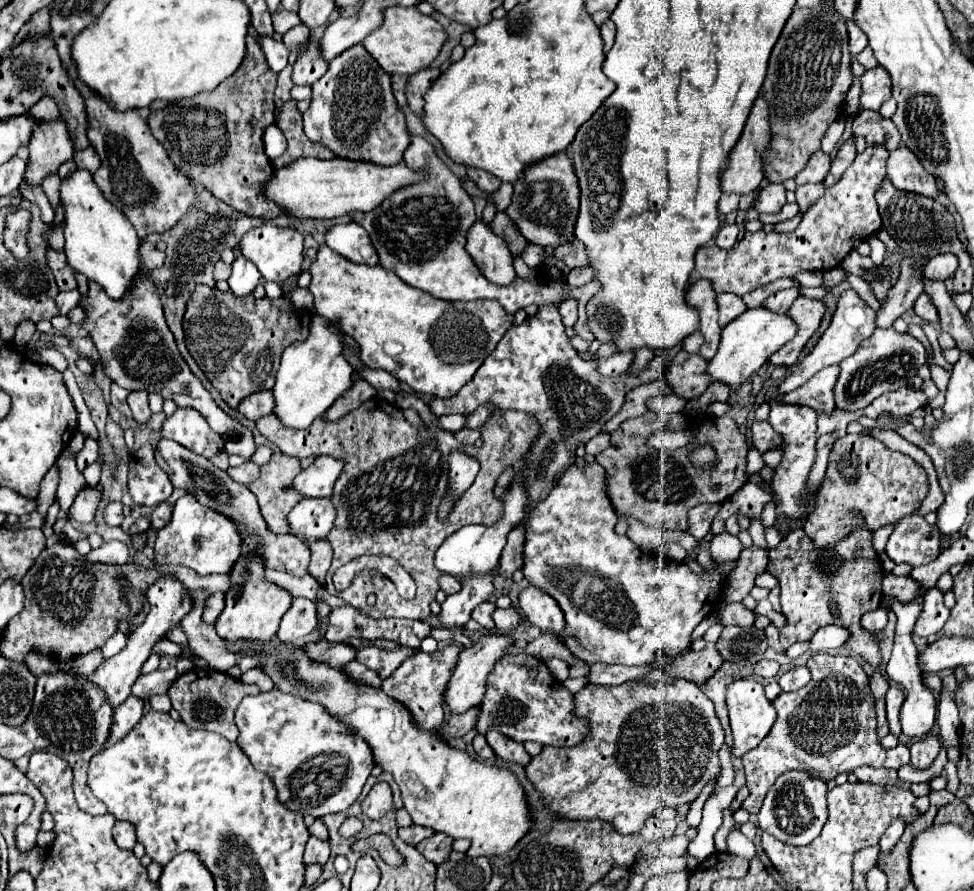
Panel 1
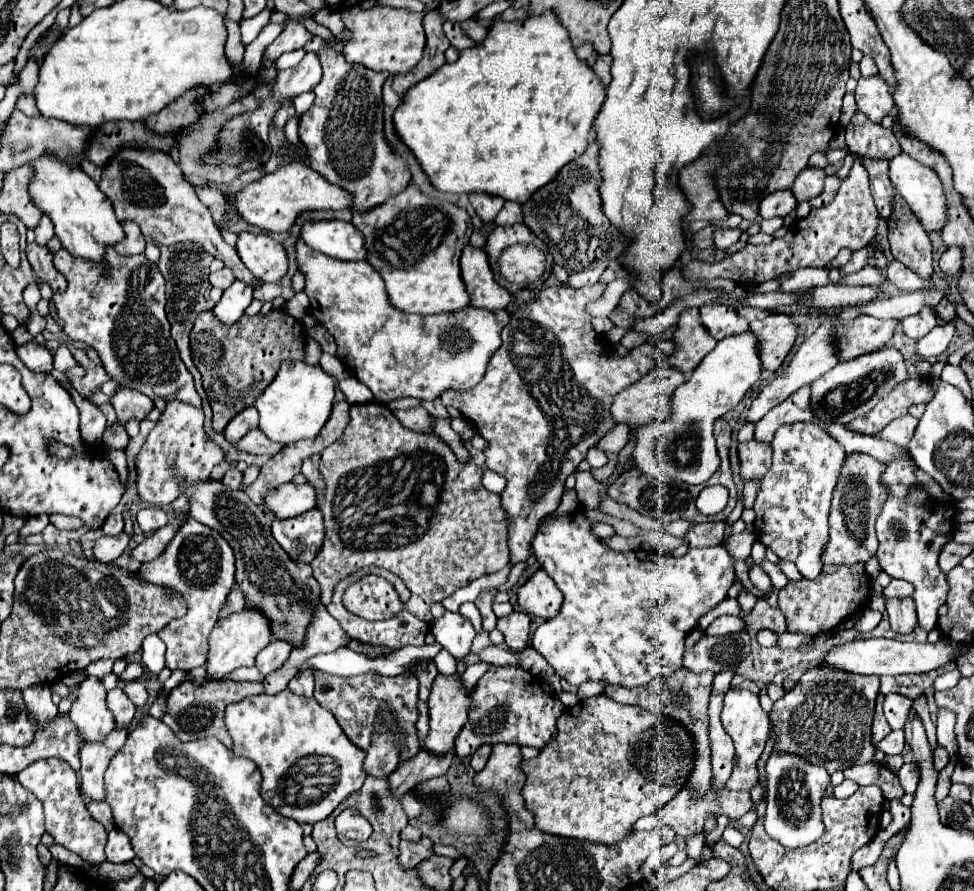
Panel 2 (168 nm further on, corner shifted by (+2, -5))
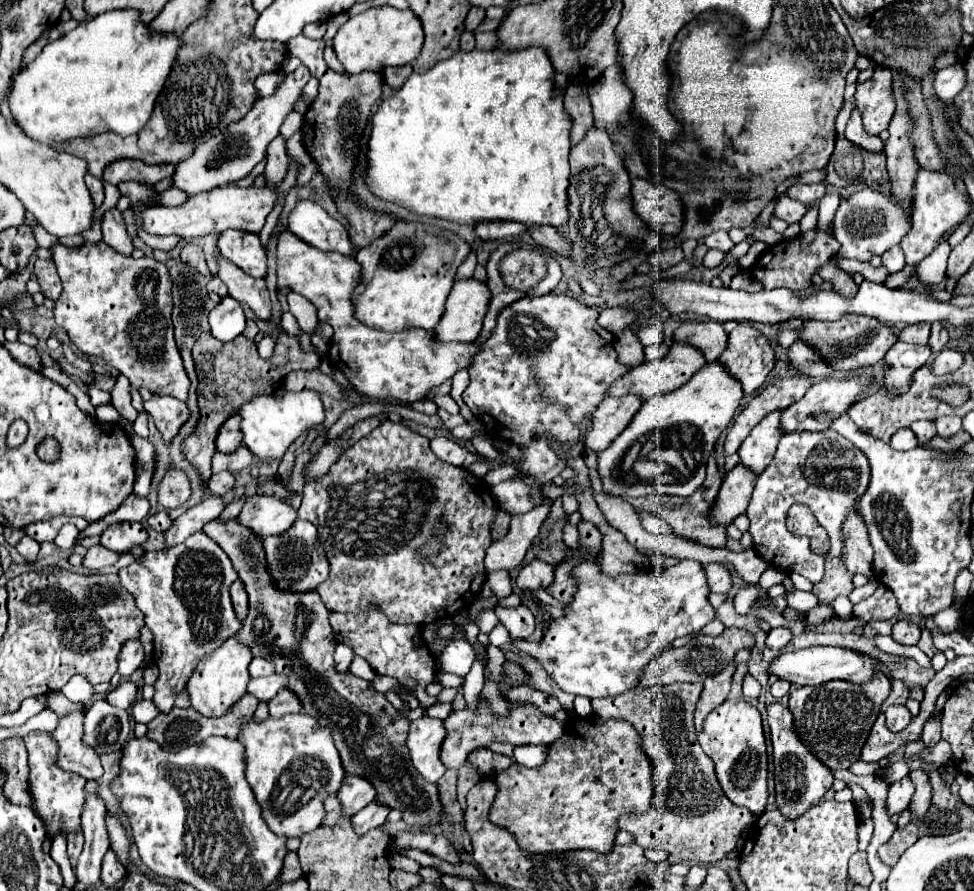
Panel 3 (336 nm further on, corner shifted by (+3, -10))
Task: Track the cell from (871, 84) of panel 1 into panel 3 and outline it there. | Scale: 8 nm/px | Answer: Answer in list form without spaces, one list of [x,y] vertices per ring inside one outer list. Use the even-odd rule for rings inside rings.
[[[876,66],[874,76],[868,82],[858,84],[856,104],[858,104],[858,110],[862,112],[864,128],[868,134],[878,136],[882,130],[888,128],[896,108],[890,68]]]

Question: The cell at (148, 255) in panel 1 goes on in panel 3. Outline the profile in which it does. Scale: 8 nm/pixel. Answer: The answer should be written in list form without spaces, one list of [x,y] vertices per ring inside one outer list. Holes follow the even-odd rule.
[[[110,208],[110,210],[104,212],[104,216],[102,216],[102,236],[104,236],[104,242],[108,246],[112,246],[116,252],[120,252],[124,256],[132,254],[132,250],[134,250],[132,240],[126,232],[122,212],[118,208]]]

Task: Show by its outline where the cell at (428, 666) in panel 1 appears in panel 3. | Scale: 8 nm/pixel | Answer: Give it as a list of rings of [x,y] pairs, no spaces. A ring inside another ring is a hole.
[[[346,776],[340,790],[336,792],[336,798],[340,800],[342,806],[342,816],[354,816],[358,814],[364,806],[368,806],[374,798],[374,788],[370,782],[358,776]]]

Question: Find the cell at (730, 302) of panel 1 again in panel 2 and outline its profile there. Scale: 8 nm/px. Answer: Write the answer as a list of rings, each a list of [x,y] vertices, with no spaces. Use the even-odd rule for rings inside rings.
[[[705,305],[699,309],[699,313],[701,313],[701,323],[709,329],[709,333],[717,341],[729,335],[743,333],[749,327],[749,321],[727,305]]]

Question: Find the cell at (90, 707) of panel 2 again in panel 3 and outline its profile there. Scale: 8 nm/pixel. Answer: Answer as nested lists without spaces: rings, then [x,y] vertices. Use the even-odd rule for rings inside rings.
[[[86,710],[72,712],[70,716],[62,718],[58,722],[58,728],[52,732],[54,742],[58,744],[58,758],[56,766],[60,766],[64,772],[78,774],[86,780],[100,780],[104,774],[100,756],[82,744],[82,720]]]

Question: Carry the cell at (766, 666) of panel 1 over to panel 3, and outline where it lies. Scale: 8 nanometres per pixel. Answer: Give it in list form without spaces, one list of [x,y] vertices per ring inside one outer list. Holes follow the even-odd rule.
[[[774,702],[768,706],[768,724],[772,730],[774,746],[774,780],[776,780],[776,804],[786,818],[796,818],[804,814],[810,806],[822,800],[822,796],[832,788],[832,772],[824,766],[798,738],[794,730],[794,718],[790,710]]]

